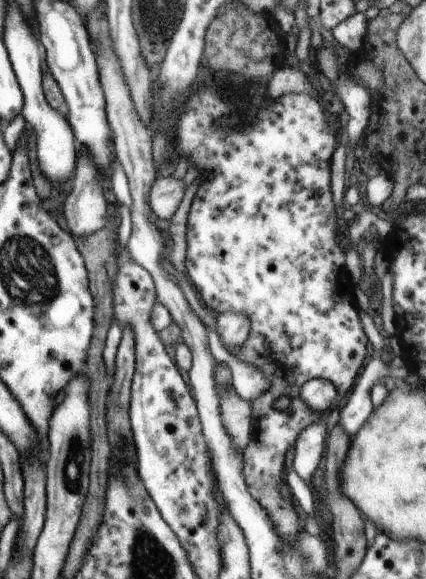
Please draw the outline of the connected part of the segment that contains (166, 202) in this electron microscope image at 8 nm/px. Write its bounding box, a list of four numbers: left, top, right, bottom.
[149,176,186,220]

